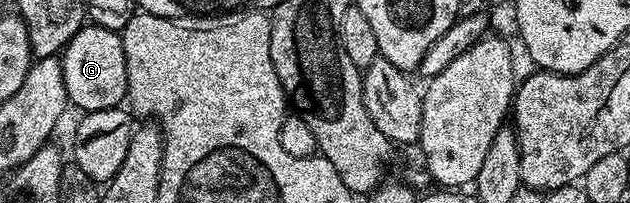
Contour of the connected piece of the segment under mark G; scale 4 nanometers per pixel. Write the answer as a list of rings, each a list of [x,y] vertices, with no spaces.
[[[91,22],[85,23],[84,27],[70,38],[70,42],[62,53],[62,74],[66,82],[66,94],[69,105],[73,109],[81,108],[81,113],[97,112],[107,108],[119,108],[125,103],[128,95],[128,78],[126,76],[126,54],[122,50],[122,35],[111,32],[102,26]]]

